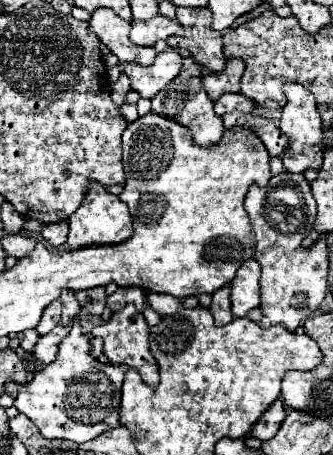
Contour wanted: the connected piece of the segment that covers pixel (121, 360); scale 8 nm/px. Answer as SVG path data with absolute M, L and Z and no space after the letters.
M128 304L124 306L122 310L114 312L112 318L100 326L94 326L92 336L100 336L104 340L104 354L106 358L110 360L110 364L114 366L128 366L128 368L134 368L140 372L142 380L148 384L148 386L158 386L158 366L148 350L148 334L150 334L150 328L144 320L142 314L138 314L136 306L134 304Z

